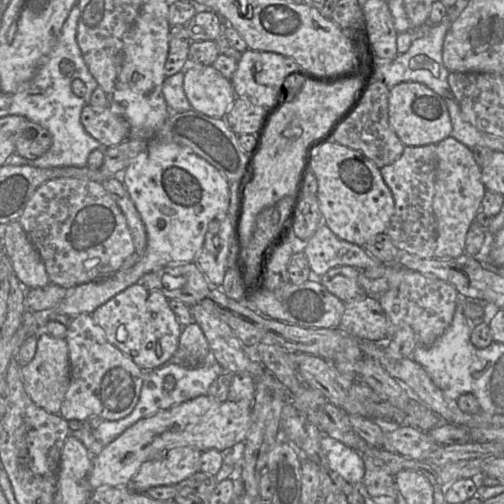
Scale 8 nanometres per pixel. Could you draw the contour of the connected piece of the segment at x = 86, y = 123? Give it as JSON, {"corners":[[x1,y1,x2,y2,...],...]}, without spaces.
{"corners":[[86,105,83,107,80,120,86,132,104,147,116,146,128,139,128,122,114,114,109,107,102,112,96,112,91,106]]}

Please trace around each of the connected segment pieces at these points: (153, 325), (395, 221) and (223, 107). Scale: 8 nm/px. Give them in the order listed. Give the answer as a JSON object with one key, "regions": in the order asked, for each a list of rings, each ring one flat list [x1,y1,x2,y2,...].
{"regions":[[[138,282,112,297,90,315,106,340,141,370,154,370,173,360,183,326,170,309,168,299,159,291,148,289]],[[425,145,420,147,405,146,402,155,394,163,380,169,383,180,394,199,394,213,385,233,398,250,424,259,434,258,436,247,437,228,432,207,436,167,436,145]],[[189,64,184,72,183,89,192,108,206,116,223,118,236,99,236,94,230,80,225,78,212,65]]]}

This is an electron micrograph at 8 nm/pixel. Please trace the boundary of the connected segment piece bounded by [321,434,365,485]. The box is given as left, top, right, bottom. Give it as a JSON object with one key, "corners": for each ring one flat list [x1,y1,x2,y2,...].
{"corners":[[321,434,321,447,333,471,353,485,362,485,365,466,361,454,326,434]]}

